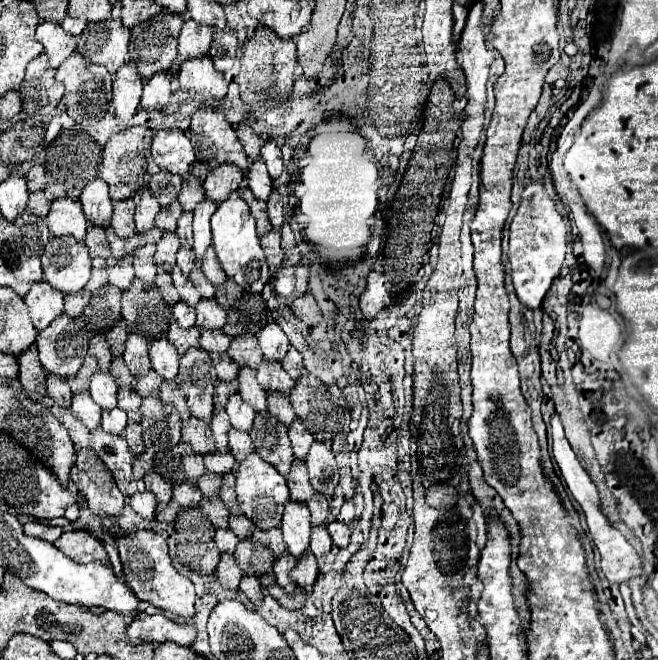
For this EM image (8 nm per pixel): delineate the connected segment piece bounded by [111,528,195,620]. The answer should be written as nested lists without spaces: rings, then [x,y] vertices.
[[[111,530],[117,536],[117,546],[119,546],[119,556],[121,556],[121,564],[123,564],[123,574],[125,574],[125,582],[127,586],[133,590],[133,594],[143,600],[149,602],[151,606],[171,612],[173,616],[179,618],[193,618],[195,610],[193,610],[193,602],[195,602],[195,588],[191,584],[189,578],[181,576],[169,558],[167,552],[167,542],[151,530],[141,530],[141,532],[129,532],[129,534],[117,534],[117,530]]]

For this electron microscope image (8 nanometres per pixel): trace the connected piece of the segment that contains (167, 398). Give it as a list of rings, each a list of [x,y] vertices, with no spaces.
[[[167,380],[161,384],[161,400],[165,406],[173,406],[179,412],[181,422],[187,422],[191,418],[189,408],[185,404],[185,396],[177,388],[177,380]]]

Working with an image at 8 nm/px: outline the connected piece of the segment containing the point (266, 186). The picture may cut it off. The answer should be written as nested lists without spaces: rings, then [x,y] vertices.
[[[257,160],[257,162],[251,162],[251,170],[249,170],[249,176],[247,176],[247,186],[251,188],[253,196],[257,200],[267,200],[269,194],[273,192],[273,182],[267,174],[267,166],[263,160]]]

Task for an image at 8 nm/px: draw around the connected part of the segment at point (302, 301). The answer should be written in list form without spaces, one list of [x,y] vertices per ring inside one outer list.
[[[307,292],[305,296],[301,296],[301,298],[297,298],[297,300],[291,304],[291,310],[293,310],[293,314],[295,314],[303,324],[307,324],[309,328],[313,328],[313,326],[317,326],[317,324],[321,322],[321,310],[319,310],[315,298],[313,298],[309,292]]]

